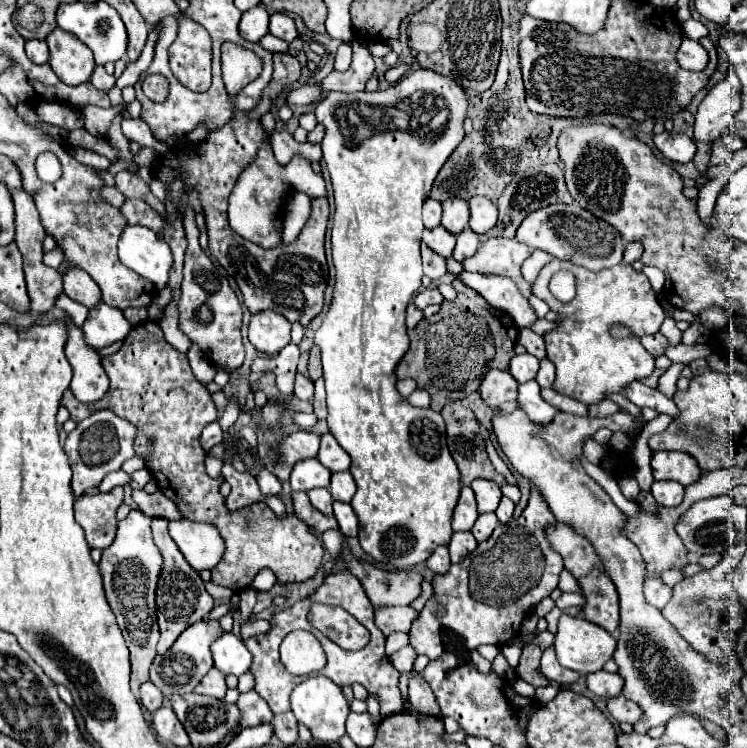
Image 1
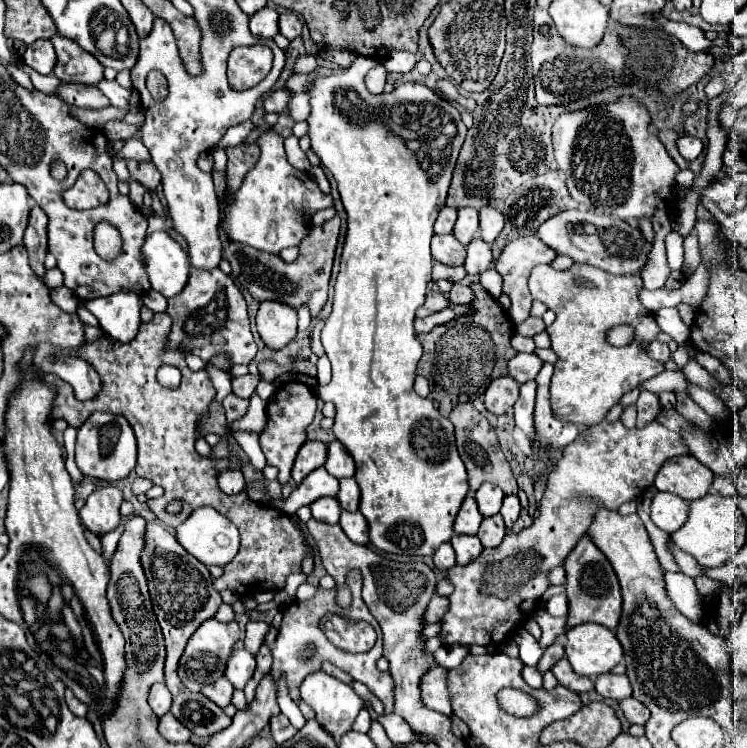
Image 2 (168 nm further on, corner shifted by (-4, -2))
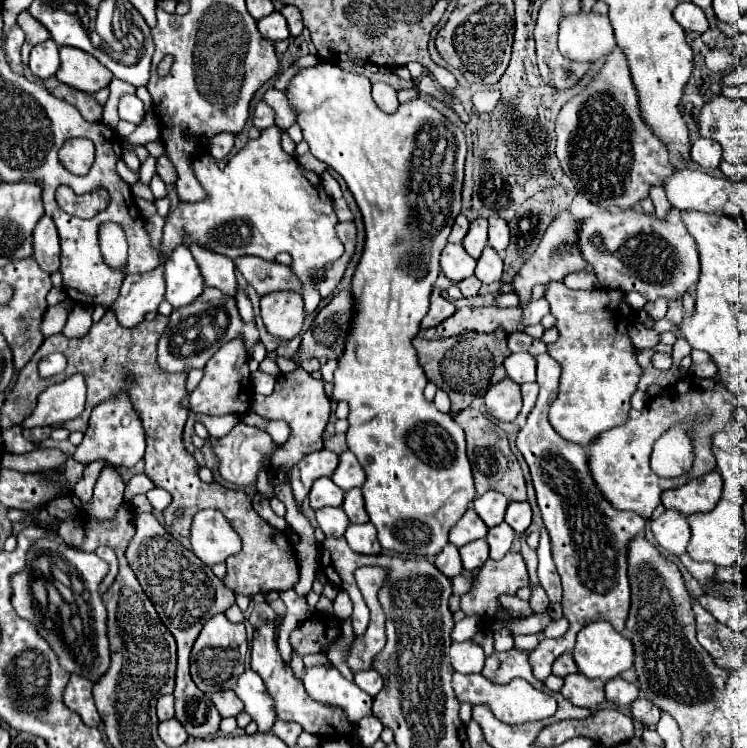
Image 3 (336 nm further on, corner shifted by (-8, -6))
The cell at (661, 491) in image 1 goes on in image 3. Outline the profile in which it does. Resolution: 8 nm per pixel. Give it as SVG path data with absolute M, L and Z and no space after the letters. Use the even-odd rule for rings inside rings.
M672 508L664 510L662 516L652 520L652 532L664 550L676 556L686 552L686 546L690 540L690 526L682 512Z

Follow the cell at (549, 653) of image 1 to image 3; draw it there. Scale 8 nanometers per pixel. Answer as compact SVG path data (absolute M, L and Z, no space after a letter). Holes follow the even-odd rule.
M580 672L568 674L564 678L564 686L560 692L572 704L578 704L584 708L594 708L600 702L604 702L604 682L602 680L590 680Z

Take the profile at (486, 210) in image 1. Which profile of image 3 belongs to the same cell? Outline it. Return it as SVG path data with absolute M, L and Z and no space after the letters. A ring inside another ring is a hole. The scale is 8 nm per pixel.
M488 218L490 228L488 228L488 246L492 246L496 252L504 252L508 246L508 238L510 238L510 230L508 224L502 218Z

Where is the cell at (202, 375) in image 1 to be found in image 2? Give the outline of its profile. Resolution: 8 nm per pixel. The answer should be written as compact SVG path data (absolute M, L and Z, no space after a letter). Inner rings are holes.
M206 366L206 370L210 372L210 376L212 376L212 384L214 384L214 388L216 388L214 402L222 402L222 400L232 392L230 378L228 378L224 372L218 372L218 370L212 368L212 366Z

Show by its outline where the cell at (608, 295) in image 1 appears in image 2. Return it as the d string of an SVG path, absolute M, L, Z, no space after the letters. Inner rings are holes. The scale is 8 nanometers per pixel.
M574 264L566 272L558 272L552 266L536 266L532 270L530 292L534 300L544 302L556 312L554 324L546 328L552 338L552 350L558 356L550 386L550 402L556 418L580 428L594 426L604 420L608 410L618 404L626 392L664 370L664 364L652 360L638 346L642 340L652 342L660 332L652 312L638 300L640 288L640 276L614 276L582 264ZM576 280L590 282L592 288L580 286ZM618 324L634 328L634 340L628 346L610 346L606 340L608 330Z

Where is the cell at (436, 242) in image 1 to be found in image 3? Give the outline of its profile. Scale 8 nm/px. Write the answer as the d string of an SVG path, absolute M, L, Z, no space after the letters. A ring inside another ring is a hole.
M446 244L440 254L440 268L452 282L458 282L474 274L476 260L462 248L462 244Z

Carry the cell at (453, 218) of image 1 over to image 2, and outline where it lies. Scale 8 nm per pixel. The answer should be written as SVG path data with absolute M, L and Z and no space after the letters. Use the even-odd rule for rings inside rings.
M460 208L458 220L452 232L464 246L468 246L478 236L478 212L472 208Z

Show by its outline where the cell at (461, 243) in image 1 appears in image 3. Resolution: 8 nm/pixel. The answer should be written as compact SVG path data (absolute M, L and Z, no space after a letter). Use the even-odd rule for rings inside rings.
M486 246L482 250L482 256L480 260L476 262L476 278L484 284L492 284L492 282L500 282L502 278L502 270L504 270L504 264L502 264L502 258L496 254L496 250L492 250L490 246Z

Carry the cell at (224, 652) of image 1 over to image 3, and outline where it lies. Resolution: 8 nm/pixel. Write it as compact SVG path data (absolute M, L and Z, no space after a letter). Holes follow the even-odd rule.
M250 668L244 670L236 682L234 692L244 702L244 710L252 716L252 720L256 720L258 730L268 732L272 728L272 722L276 720L276 716L274 716L272 698L268 694L260 674L256 674Z

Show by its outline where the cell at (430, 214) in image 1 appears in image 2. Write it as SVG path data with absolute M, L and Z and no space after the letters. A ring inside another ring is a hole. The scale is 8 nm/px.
M444 206L440 210L440 214L438 214L436 224L434 224L434 232L436 234L452 234L452 228L456 224L456 218L458 218L458 212L452 210L452 208L448 208L448 206Z

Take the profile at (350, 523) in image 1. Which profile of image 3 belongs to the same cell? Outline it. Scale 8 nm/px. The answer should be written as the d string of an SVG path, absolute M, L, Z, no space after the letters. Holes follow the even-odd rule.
M366 522L366 524L350 524L346 528L346 534L344 538L348 540L350 548L360 552L360 554L380 554L382 548L376 540L376 528L372 522Z

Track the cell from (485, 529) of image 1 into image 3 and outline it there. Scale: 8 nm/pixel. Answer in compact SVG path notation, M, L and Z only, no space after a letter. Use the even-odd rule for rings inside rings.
M506 522L490 528L486 536L486 542L490 546L490 558L492 560L504 558L506 552L514 546L514 538L516 538L516 532Z

